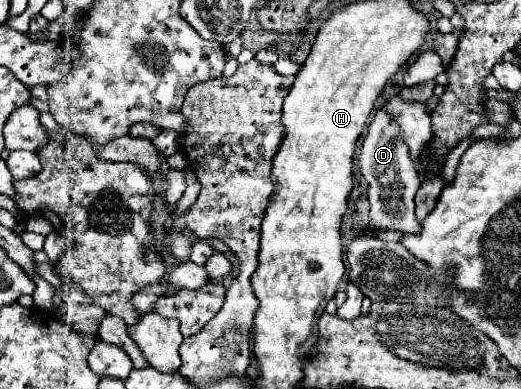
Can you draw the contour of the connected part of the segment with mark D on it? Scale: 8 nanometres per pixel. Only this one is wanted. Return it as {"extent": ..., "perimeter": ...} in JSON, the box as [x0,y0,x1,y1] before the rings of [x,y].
{"extent":[359,110,421,234],"perimeter":[[[379,110],[373,122],[369,124],[369,132],[363,140],[359,154],[359,166],[367,182],[371,226],[375,230],[399,230],[399,232],[417,234],[421,224],[415,218],[413,196],[421,184],[421,178],[417,178],[415,166],[409,158],[409,150],[405,150],[405,144],[401,142],[401,138],[397,138],[397,126],[393,126],[393,122],[385,118],[383,110]]]}

